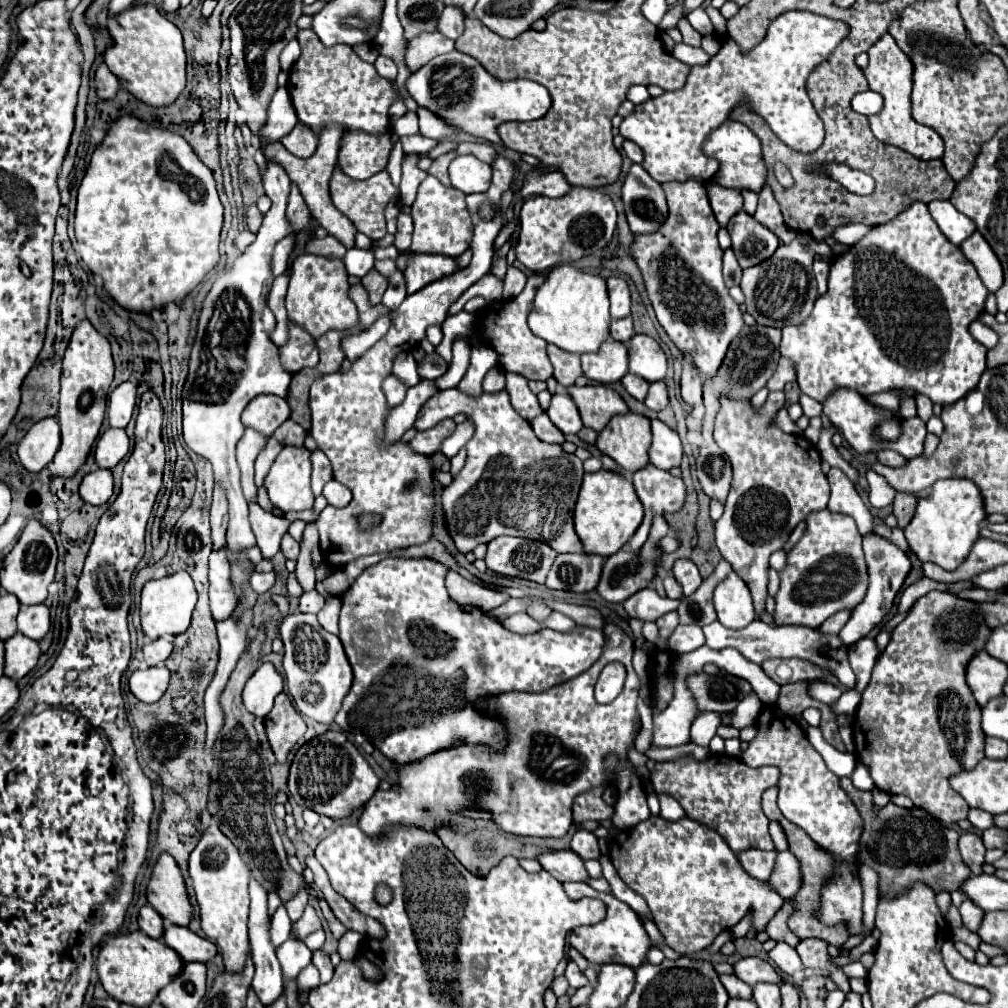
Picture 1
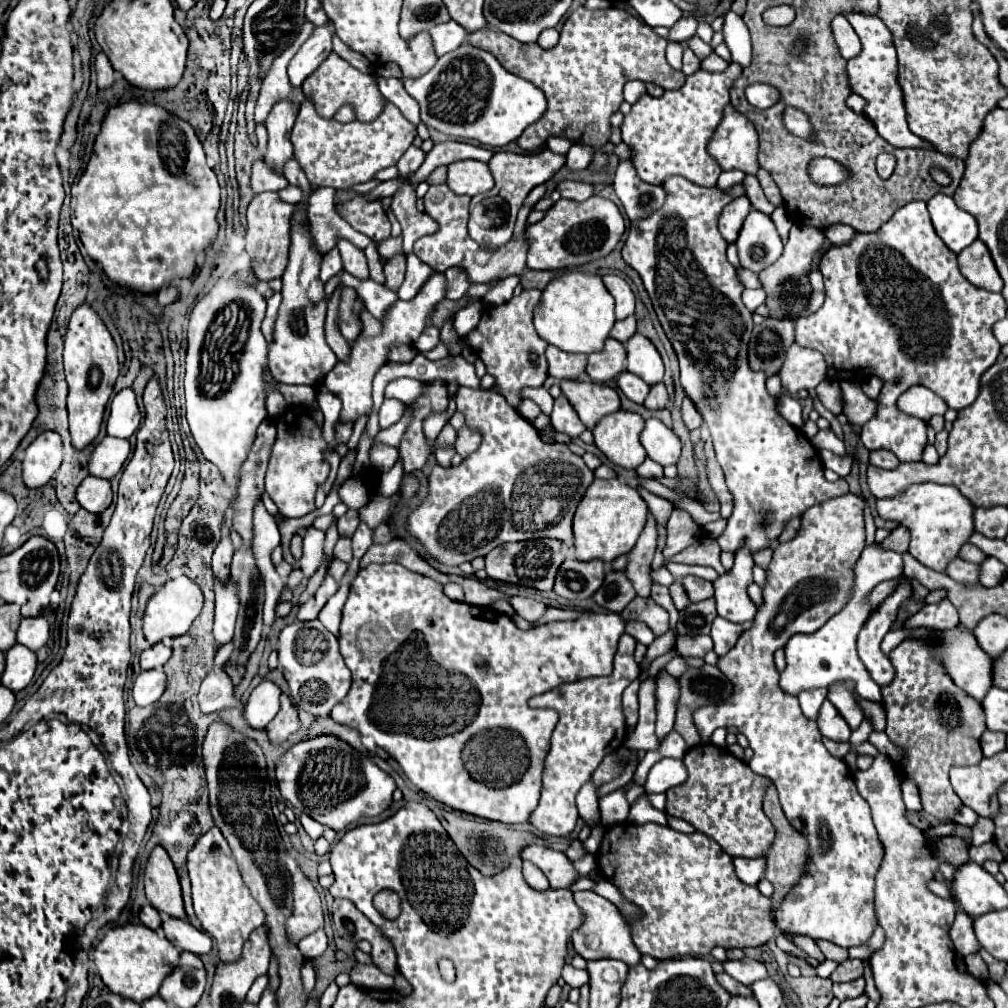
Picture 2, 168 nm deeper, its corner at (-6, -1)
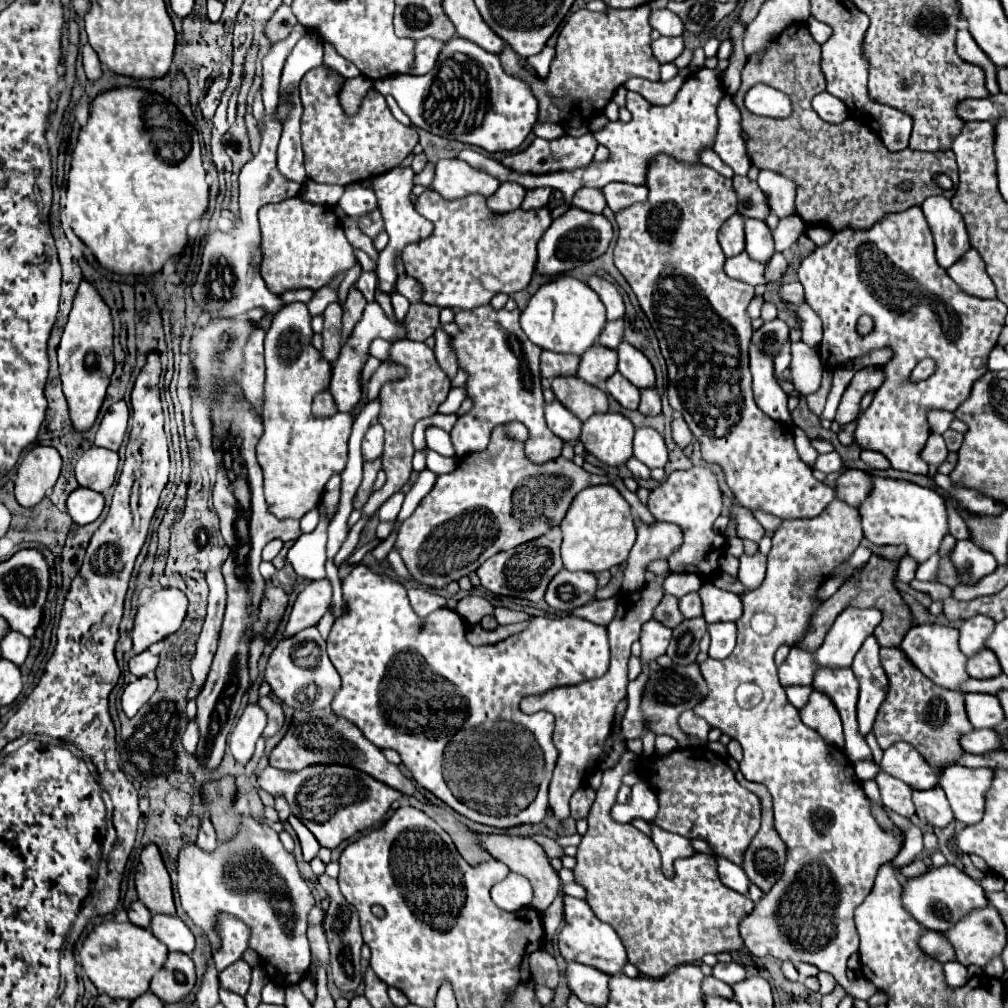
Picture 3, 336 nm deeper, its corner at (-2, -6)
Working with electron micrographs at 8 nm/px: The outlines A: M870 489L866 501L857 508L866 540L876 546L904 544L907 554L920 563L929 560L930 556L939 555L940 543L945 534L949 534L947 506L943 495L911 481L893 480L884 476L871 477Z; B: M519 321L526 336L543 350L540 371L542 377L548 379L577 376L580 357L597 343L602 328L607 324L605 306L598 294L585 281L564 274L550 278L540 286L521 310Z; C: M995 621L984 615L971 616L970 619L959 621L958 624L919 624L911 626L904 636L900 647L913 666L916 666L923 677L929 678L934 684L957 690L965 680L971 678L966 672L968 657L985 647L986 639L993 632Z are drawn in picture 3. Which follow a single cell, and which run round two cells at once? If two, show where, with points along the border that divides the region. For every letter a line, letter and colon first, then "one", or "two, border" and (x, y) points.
A: one
B: two, border (543, 351), (549, 349), (551, 351), (573, 353), (580, 356)
C: two, border (956, 625), (958, 633), (957, 645), (967, 657)

